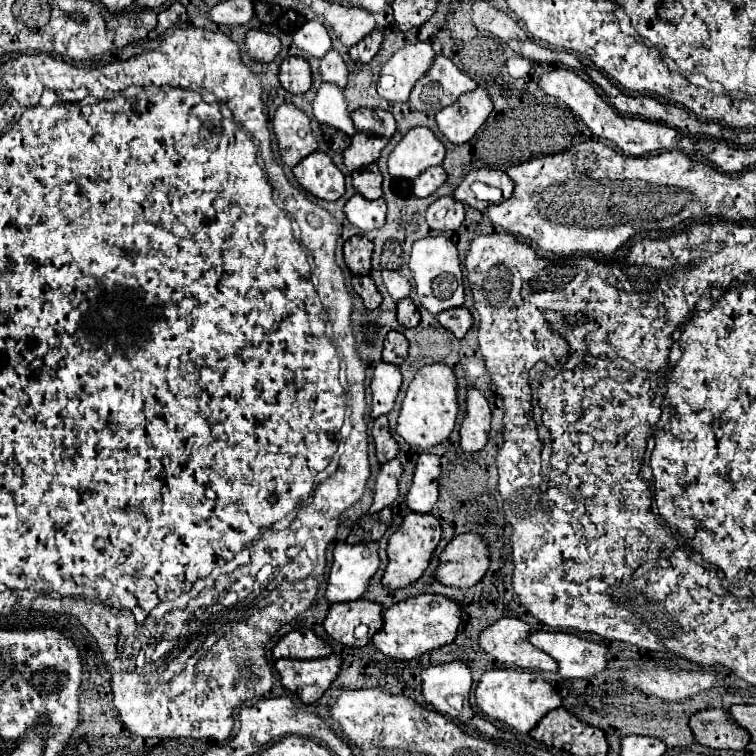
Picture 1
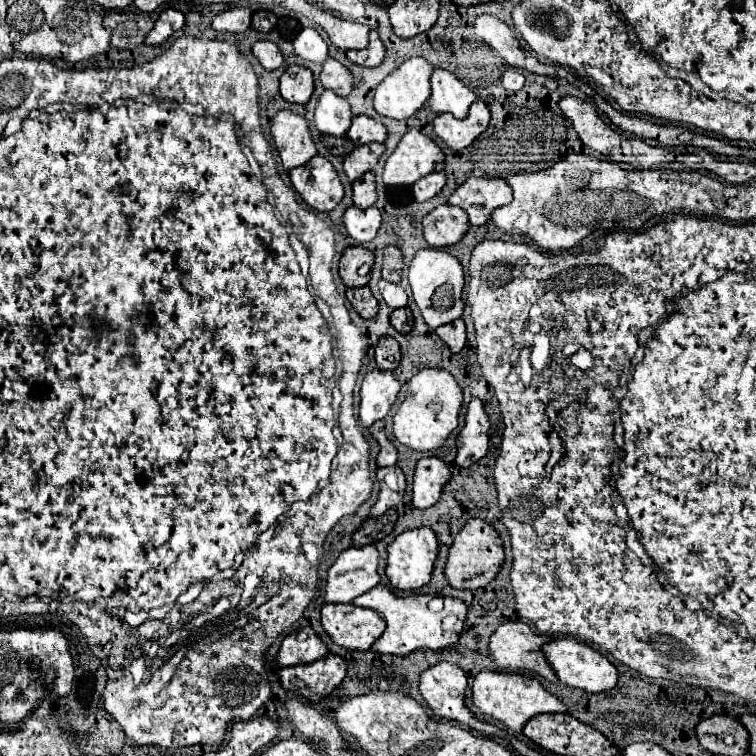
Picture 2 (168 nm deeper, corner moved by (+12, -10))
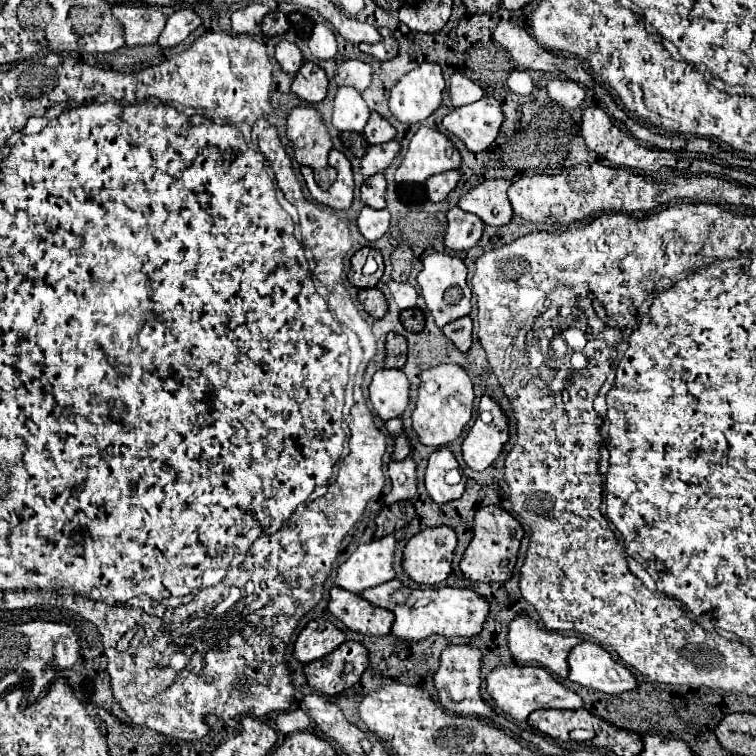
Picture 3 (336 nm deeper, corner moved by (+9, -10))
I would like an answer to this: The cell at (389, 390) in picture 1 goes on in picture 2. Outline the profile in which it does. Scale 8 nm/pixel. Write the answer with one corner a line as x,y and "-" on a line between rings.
368,372
360,390
360,422
364,426
372,426
376,420
382,420
396,402
398,392
400,384
392,372

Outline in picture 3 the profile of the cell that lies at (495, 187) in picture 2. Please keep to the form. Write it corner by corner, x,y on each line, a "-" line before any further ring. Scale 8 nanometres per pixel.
485,180
461,196
459,208
479,216
489,226
503,226
513,216
507,196
509,186
509,180

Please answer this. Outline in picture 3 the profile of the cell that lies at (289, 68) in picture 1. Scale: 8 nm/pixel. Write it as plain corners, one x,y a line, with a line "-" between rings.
303,62
303,66
299,68
299,72
293,78
291,92
309,104
321,102
327,94
325,72
313,62

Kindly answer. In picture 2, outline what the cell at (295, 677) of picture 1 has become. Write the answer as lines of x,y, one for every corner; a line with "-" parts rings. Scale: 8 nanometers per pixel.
328,654
318,662
312,664
300,664
300,666
290,666
290,668
280,668
280,682
286,690
298,692
304,698
318,702
332,694
334,688
340,686
340,682
346,676
346,660

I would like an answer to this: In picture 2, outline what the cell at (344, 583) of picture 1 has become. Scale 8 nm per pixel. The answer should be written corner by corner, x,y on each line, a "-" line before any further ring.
374,544
344,550
328,570
326,602
352,602
380,582
378,550

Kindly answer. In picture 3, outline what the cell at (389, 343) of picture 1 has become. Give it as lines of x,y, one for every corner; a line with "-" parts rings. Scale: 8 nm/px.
389,332
385,348
387,348
385,366
387,368
401,368
407,358
407,340
397,332

